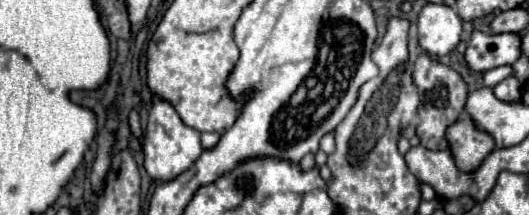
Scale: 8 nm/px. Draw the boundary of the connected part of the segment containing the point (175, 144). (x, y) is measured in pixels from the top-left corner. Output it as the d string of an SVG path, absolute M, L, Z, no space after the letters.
M156 100L150 110L150 116L148 116L142 152L144 152L144 168L150 174L150 178L156 182L168 182L168 180L176 178L180 172L188 170L200 156L200 152L202 152L200 132L186 126L180 120L178 112L168 102Z

